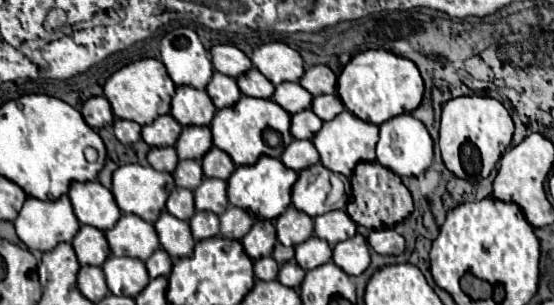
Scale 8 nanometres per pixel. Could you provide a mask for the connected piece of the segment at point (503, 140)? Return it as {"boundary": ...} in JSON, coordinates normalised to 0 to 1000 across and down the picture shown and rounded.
{"boundary":[[[823,318],[798,357],[794,495],[805,548],[830,587],[863,600],[895,548],[903,508],[924,462],[928,403],[917,357],[888,318]]]}

